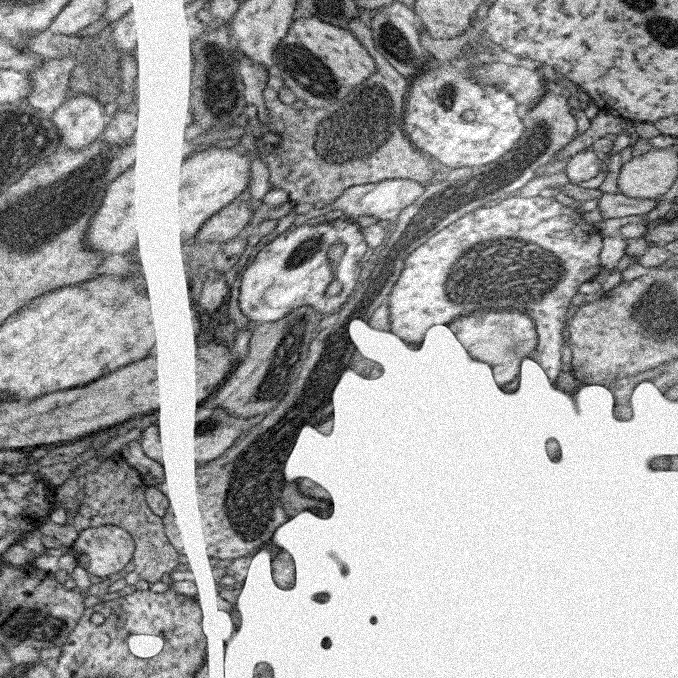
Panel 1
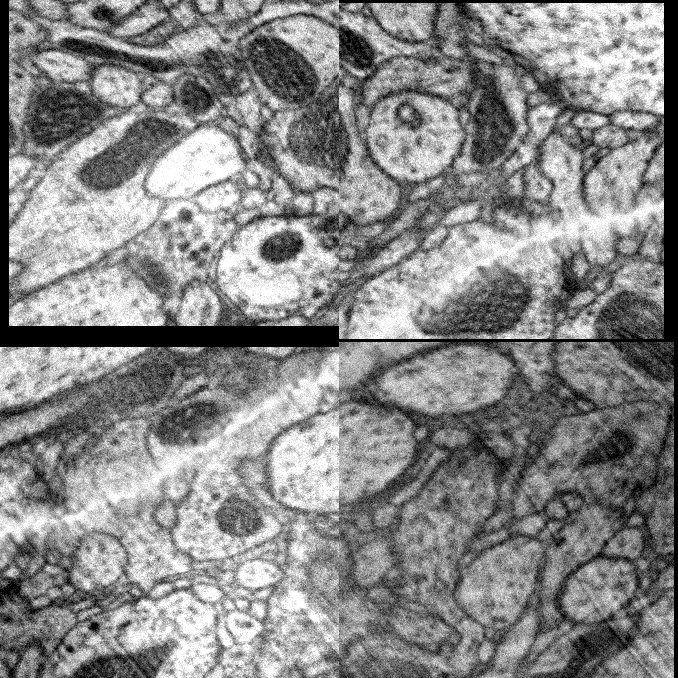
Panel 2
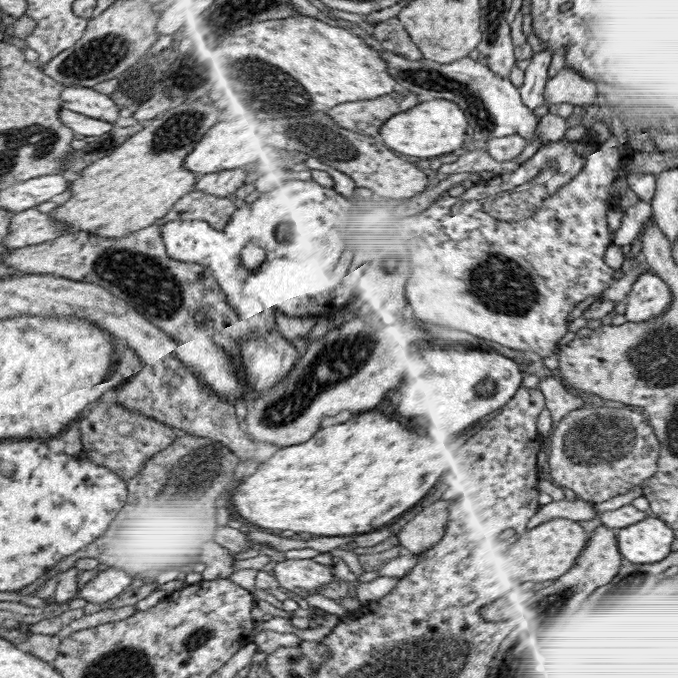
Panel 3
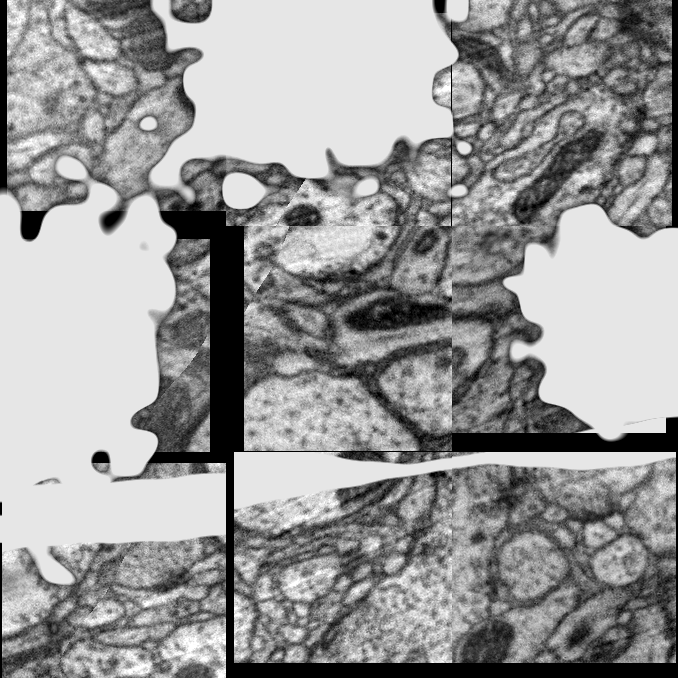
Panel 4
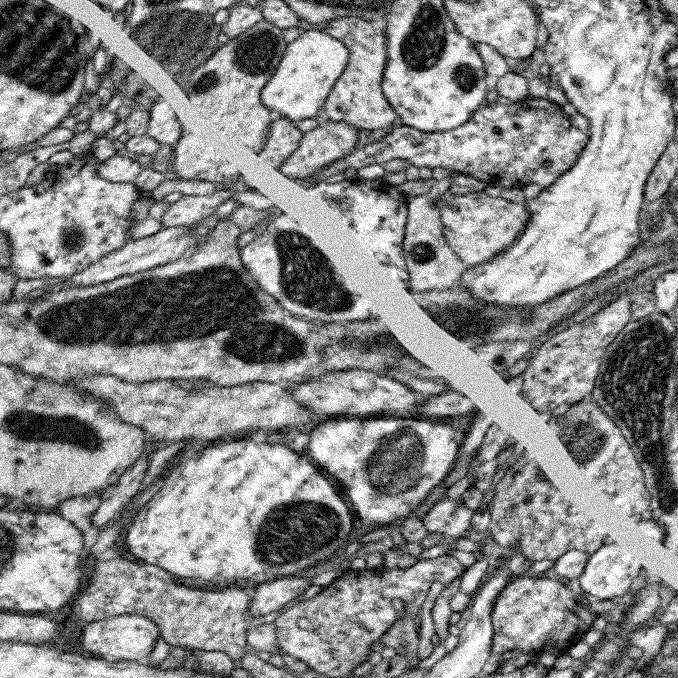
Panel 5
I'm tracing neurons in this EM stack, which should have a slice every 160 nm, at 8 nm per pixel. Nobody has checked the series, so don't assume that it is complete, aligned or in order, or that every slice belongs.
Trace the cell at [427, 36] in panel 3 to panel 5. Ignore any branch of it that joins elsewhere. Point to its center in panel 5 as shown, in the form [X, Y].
[485, 9]

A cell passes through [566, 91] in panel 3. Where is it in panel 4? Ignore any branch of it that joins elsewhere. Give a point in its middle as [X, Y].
[580, 61]

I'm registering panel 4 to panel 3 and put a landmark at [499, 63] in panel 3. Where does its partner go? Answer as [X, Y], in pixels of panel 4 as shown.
[520, 31]

